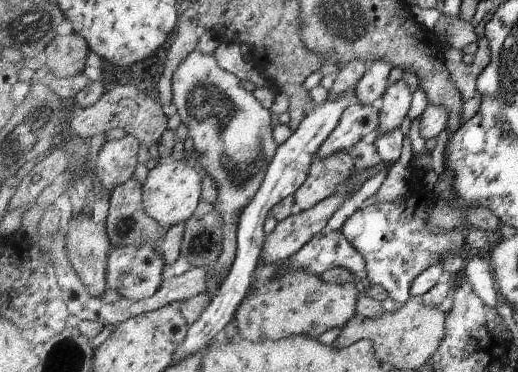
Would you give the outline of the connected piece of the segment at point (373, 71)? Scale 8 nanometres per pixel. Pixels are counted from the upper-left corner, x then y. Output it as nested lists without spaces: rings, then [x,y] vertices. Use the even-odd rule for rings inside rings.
[[[383,59],[368,63],[367,71],[355,86],[357,102],[361,105],[372,105],[375,99],[382,97],[387,90],[391,70],[389,63],[385,63]]]

